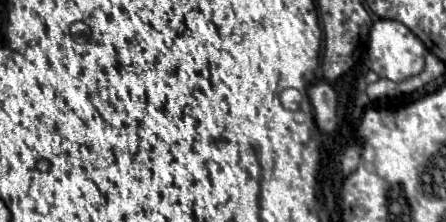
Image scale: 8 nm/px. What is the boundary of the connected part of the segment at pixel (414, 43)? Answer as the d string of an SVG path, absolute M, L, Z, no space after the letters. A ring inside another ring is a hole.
M379 18L370 28L370 44L368 44L368 56L370 56L370 68L382 78L400 82L406 78L412 78L424 70L424 54L426 46L422 40L410 32L402 22Z

